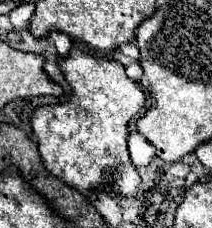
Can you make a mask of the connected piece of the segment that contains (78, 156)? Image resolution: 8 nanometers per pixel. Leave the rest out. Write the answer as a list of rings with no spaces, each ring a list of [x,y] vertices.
[[[72,45],[68,57],[60,57],[60,69],[72,85],[72,97],[66,103],[46,105],[34,111],[32,129],[38,137],[38,149],[44,167],[78,189],[84,197],[108,191],[110,195],[136,197],[140,175],[128,155],[128,121],[144,107],[144,91],[126,77],[126,71],[114,59],[90,55]]]

